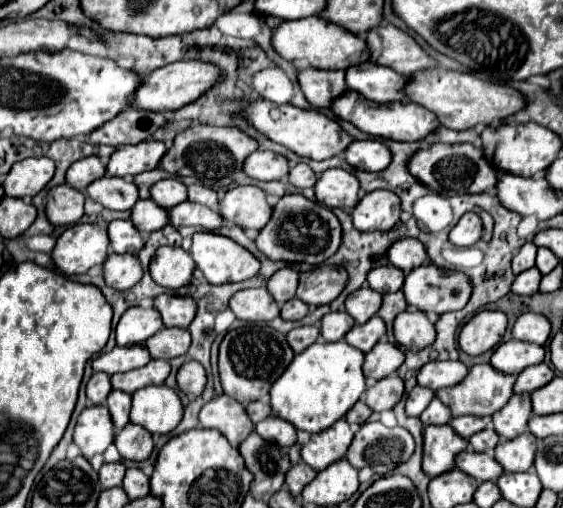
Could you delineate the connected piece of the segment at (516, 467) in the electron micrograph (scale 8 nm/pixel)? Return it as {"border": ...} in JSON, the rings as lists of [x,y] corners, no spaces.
{"border":[[[520,434],[518,438],[496,446],[496,460],[506,472],[526,472],[534,464],[536,444],[538,440],[534,434]]]}

